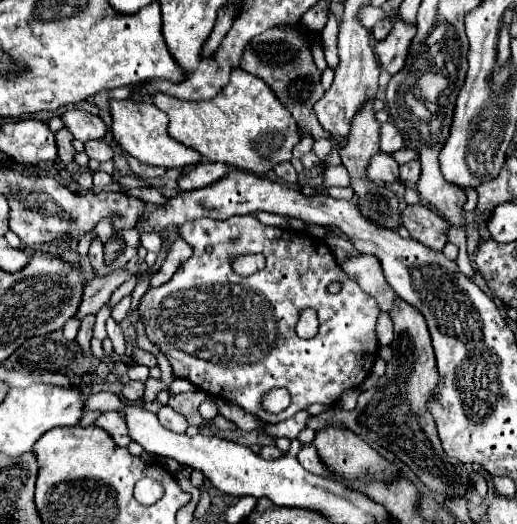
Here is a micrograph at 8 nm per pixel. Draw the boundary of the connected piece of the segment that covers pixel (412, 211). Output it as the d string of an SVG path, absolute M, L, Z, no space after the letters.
M422 203L408 205L402 211L402 225L408 229L412 239L430 249L442 251L442 247L446 245L446 223L440 221L440 217Z

